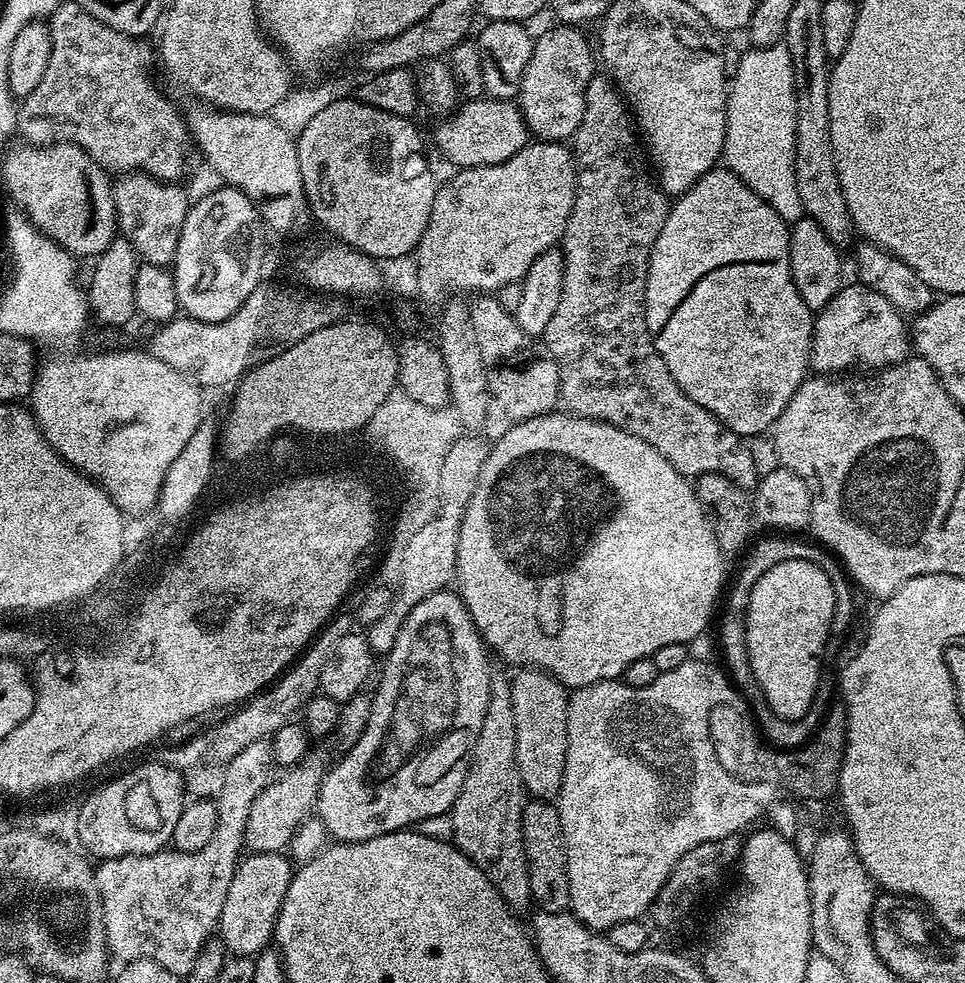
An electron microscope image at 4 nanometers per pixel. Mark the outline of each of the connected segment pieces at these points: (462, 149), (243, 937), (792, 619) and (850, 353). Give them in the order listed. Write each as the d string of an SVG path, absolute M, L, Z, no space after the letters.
M481 98L464 100L456 111L443 117L433 134L435 150L457 169L490 166L514 158L530 142L530 133L524 125L524 115L512 100Z
M283 851L254 852L245 855L237 864L234 878L230 878L230 890L226 890L226 903L222 905L218 925L219 939L232 956L255 958L272 940L278 910L282 906L282 898L286 898L293 871L293 861Z
M778 562L750 590L746 650L764 701L780 720L800 716L812 700L816 671L820 668L820 644L824 644L824 632L828 632L828 616L832 616L832 588L828 588L824 572L812 568L810 562Z
M859 282L841 287L840 293L826 307L815 313L812 325L812 359L810 368L816 374L836 374L839 368L883 370L901 364L910 356L910 328L905 317L882 294L864 287Z

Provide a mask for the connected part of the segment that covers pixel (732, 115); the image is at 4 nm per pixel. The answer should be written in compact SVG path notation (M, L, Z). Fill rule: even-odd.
M737 59L734 64L736 73L731 73L730 87L727 89L728 109L726 110L726 138L724 139L724 150L722 153L723 163L738 177L742 182L746 182L746 186L750 186L750 190L754 190L754 194L758 194L758 198L762 198L762 202L766 202L770 206L770 210L774 210L774 214L778 214L789 222L805 219L804 207L802 206L802 198L798 198L798 182L794 182L794 154L796 153L796 91L794 90L794 70L788 72L788 64L744 64Z

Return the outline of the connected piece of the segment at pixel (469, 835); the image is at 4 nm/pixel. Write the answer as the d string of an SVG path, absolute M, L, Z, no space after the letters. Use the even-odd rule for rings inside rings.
M500 678L492 681L492 697L486 710L486 718L482 718L482 730L478 730L478 738L472 747L472 754L468 758L468 773L462 782L462 790L452 804L451 817L453 832L451 839L460 853L498 890L504 903L513 911L521 914L531 905L530 880L528 859L524 853L524 839L522 838L522 818L526 803L526 791L520 783L518 766L515 764L515 728L514 710L511 706L511 683Z

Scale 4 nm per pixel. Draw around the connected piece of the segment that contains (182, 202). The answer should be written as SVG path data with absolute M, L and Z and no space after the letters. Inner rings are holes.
M129 172L113 183L116 227L119 235L136 249L143 263L161 266L173 263L190 205L188 192L179 192L176 187L175 183L156 180L145 172Z

